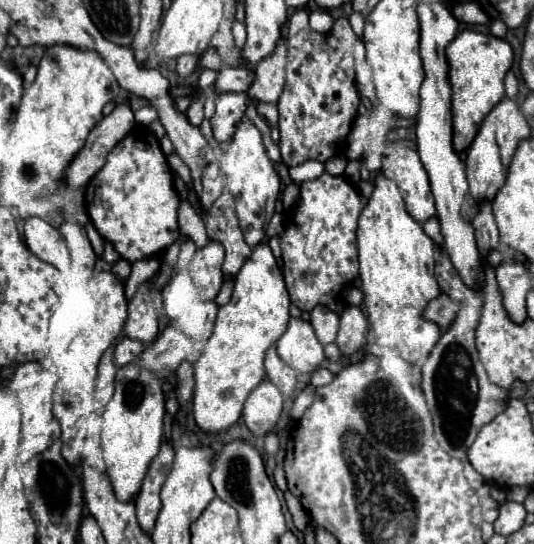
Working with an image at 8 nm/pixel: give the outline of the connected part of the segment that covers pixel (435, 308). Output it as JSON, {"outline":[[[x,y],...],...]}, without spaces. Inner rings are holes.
{"outline":[[[442,293],[440,297],[432,299],[424,311],[424,319],[428,321],[436,321],[436,325],[446,331],[450,327],[450,323],[454,321],[458,313],[458,303],[450,301],[450,297],[446,297],[446,293]]]}

